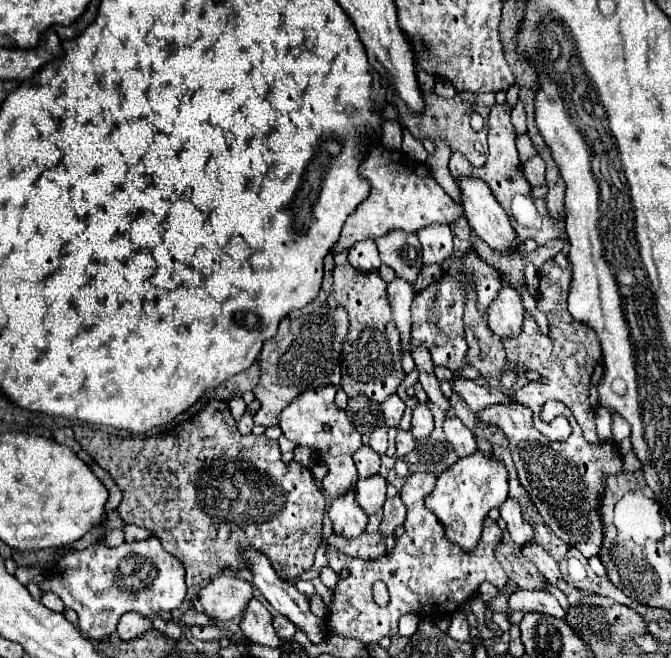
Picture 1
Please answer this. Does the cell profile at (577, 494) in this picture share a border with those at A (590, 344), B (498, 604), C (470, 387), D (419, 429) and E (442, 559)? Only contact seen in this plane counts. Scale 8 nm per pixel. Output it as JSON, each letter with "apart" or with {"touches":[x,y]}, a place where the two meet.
{"A":{"touches":[581,430]},"B":"apart","C":{"touches":[493,404]},"D":"apart","E":"apart"}

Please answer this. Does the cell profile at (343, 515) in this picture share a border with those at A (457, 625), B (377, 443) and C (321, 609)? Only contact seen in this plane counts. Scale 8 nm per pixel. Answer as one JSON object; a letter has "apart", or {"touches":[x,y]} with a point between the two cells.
{"A":"apart","B":"apart","C":"apart"}

